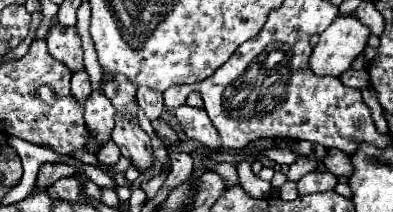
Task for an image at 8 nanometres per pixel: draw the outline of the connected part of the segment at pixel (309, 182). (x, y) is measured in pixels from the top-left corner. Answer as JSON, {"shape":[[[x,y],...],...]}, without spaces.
{"shape":[[[310,171],[298,181],[298,193],[316,193],[316,191],[330,191],[336,187],[336,177],[328,171]]]}

